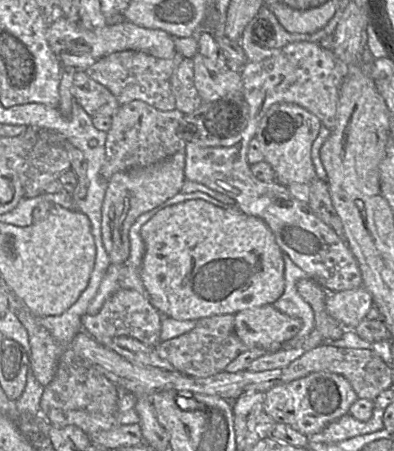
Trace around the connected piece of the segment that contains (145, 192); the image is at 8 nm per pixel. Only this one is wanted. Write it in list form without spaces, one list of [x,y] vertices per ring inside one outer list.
[[[185,151],[155,165],[115,173],[108,181],[101,208],[102,243],[111,262],[123,265],[130,256],[129,232],[142,214],[181,193],[185,178]]]

